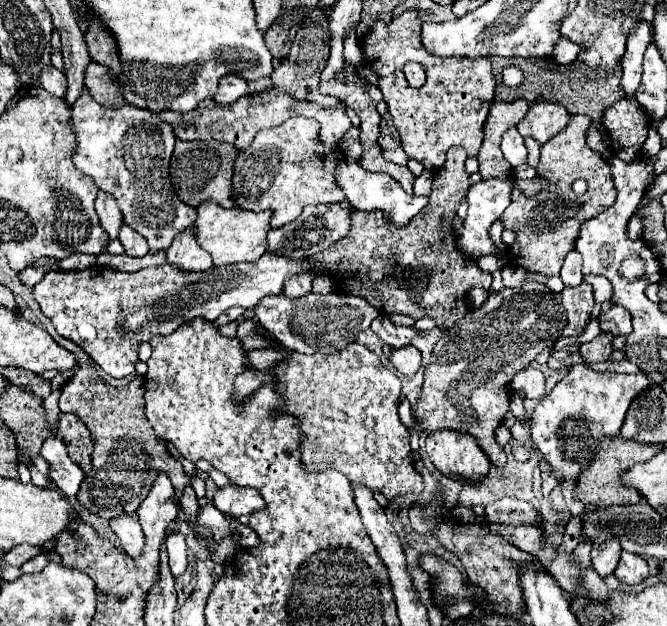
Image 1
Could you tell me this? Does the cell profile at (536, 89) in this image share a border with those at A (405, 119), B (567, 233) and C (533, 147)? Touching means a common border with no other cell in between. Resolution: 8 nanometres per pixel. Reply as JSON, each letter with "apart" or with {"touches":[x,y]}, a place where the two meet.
{"A":{"touches":[493,77]},"B":{"touches":[584,114]},"C":"apart"}

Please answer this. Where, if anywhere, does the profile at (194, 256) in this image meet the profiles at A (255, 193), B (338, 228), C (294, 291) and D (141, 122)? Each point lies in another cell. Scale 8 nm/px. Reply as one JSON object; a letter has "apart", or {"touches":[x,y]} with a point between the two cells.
{"A":"apart","B":"apart","C":"apart","D":{"touches":[176,235]}}

